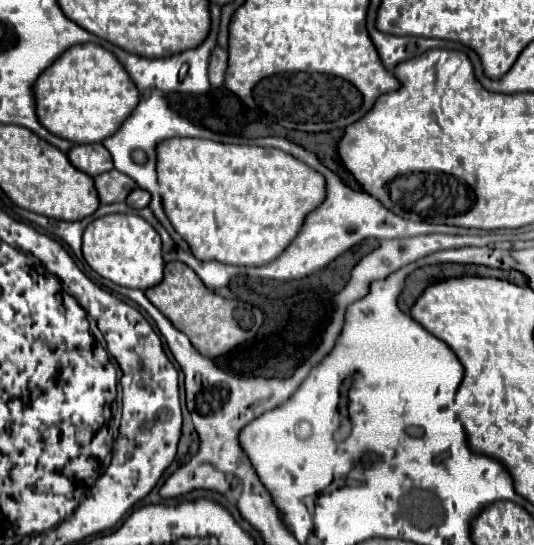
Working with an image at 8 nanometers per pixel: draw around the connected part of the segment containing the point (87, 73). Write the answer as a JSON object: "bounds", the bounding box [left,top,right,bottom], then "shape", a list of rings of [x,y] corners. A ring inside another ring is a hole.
{"bounds":[34,42,138,144],"shape":[[[86,42],[70,46],[34,82],[38,122],[54,136],[76,144],[102,142],[138,104],[138,90],[112,52]]]}

